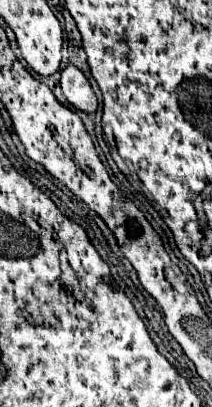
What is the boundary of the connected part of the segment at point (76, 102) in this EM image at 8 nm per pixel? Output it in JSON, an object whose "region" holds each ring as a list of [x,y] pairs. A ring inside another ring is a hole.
{"region":[[[67,66],[61,70],[61,90],[67,102],[77,110],[85,114],[97,112],[97,96],[79,68]]]}

